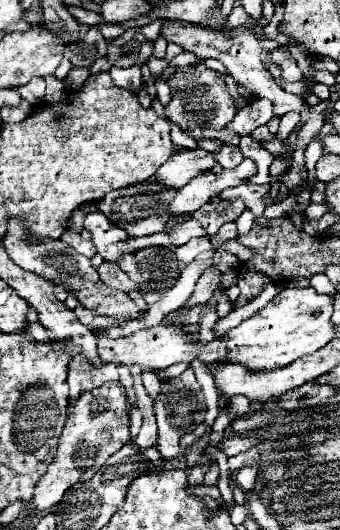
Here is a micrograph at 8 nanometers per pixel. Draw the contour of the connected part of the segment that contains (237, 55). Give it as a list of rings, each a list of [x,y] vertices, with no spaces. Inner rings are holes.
[[[164,22],[160,34],[162,34],[168,42],[180,44],[184,50],[196,54],[198,58],[218,58],[218,60],[228,68],[228,72],[232,74],[232,78],[234,78],[240,86],[248,88],[254,96],[272,100],[272,104],[274,104],[274,114],[276,114],[276,116],[282,116],[282,114],[286,114],[286,112],[290,112],[290,110],[300,112],[300,116],[302,116],[300,124],[298,124],[296,130],[292,130],[290,136],[286,138],[286,144],[294,150],[296,140],[298,140],[298,132],[300,132],[300,128],[304,126],[304,122],[308,120],[312,106],[306,104],[306,100],[302,100],[300,96],[294,96],[294,94],[284,92],[284,90],[278,86],[278,82],[272,78],[270,70],[262,64],[262,60],[260,60],[262,52],[278,46],[274,40],[258,40],[258,38],[254,36],[254,26],[252,26],[252,28],[248,28],[248,26],[238,26],[238,28],[231,30],[232,31],[215,31],[208,28],[198,28],[198,26],[188,26],[188,28],[186,28],[186,24],[182,24],[182,22]]]

